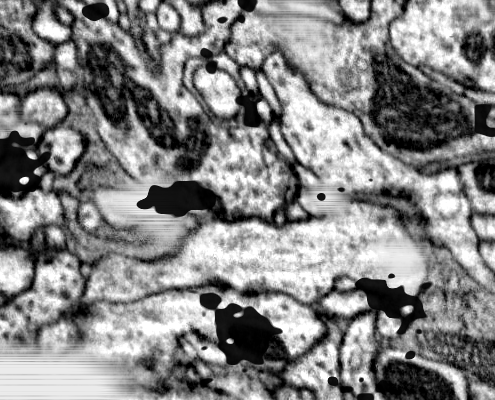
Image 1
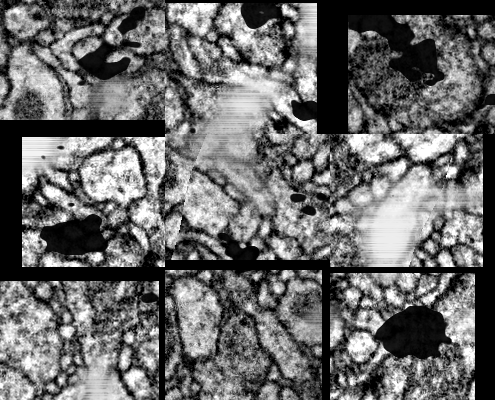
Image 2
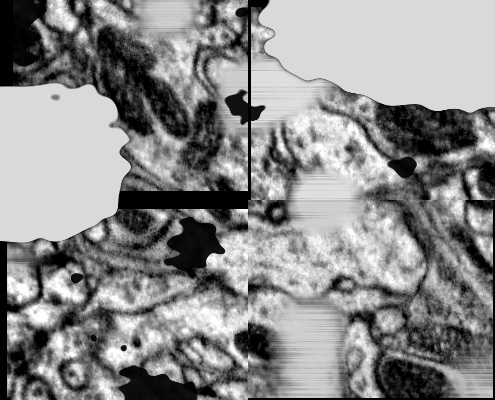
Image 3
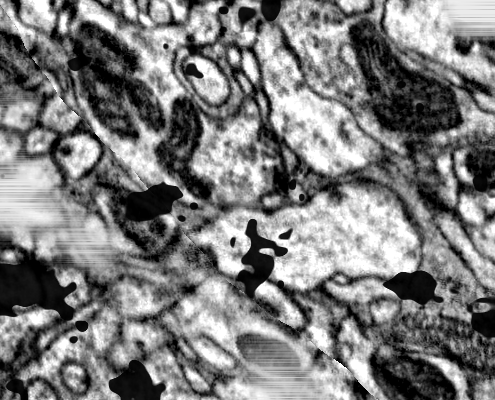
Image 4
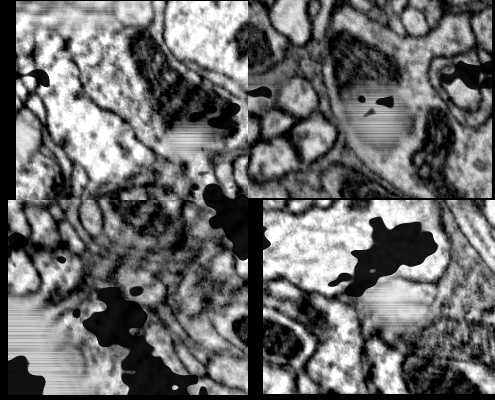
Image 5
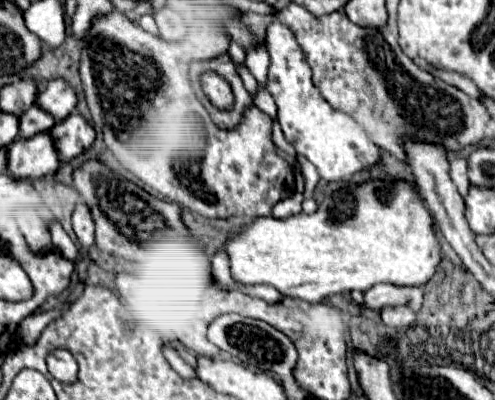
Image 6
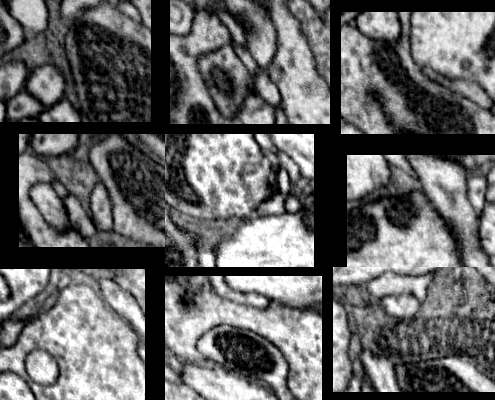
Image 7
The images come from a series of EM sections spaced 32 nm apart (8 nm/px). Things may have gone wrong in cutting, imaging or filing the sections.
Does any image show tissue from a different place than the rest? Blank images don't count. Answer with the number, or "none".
2

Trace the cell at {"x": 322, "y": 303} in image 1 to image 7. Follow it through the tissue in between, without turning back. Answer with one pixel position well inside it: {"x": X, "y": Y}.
{"x": 387, "y": 285}

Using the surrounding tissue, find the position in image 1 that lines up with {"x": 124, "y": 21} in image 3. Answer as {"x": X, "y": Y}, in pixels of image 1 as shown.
{"x": 112, "y": 30}

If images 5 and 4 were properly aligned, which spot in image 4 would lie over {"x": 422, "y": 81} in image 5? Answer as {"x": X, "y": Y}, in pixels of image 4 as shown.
{"x": 168, "y": 72}

